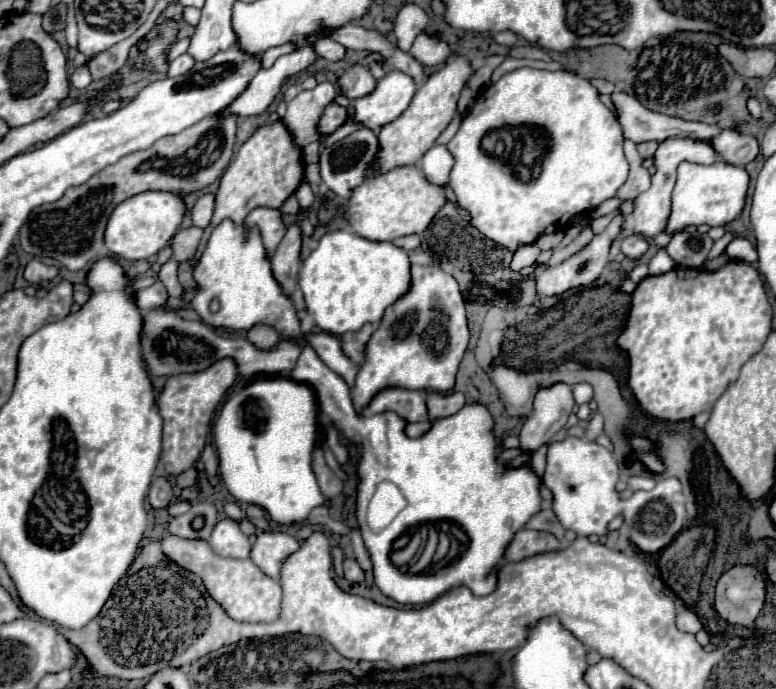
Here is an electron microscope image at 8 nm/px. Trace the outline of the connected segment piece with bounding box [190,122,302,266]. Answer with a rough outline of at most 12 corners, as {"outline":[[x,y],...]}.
{"outline":[[282,122],[242,144],[220,178],[214,216],[222,220],[280,208],[302,182],[300,150]]}

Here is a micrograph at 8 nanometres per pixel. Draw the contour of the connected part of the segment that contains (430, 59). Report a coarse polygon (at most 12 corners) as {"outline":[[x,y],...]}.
{"outline":[[420,32],[410,54],[424,66],[438,66],[454,52],[428,32]]}

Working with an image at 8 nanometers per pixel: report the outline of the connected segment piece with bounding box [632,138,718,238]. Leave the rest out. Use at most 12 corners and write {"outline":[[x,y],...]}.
{"outline":[[666,138],[652,186],[634,200],[634,232],[664,232],[680,162],[714,164],[706,140]]}

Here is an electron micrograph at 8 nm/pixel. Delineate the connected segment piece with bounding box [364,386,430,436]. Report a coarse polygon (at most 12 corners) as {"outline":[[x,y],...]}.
{"outline":[[398,386],[380,390],[364,414],[394,410],[406,434],[430,428],[426,392]]}

